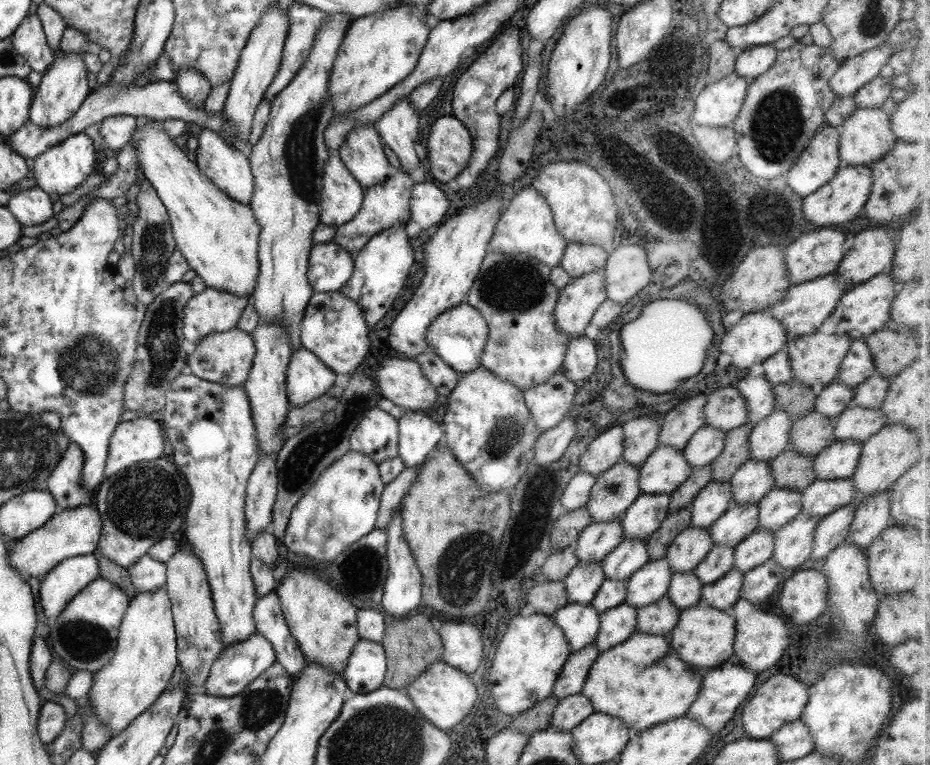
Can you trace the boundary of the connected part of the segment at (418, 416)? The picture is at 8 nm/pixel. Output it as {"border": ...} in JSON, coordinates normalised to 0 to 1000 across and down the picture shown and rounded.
{"border":[[[432,539],[428,553],[427,596],[435,612],[454,607],[476,570],[474,556],[455,539]]]}

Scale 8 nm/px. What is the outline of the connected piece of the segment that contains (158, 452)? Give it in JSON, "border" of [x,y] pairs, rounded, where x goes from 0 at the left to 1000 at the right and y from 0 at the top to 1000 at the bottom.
{"border":[[[158,545],[128,553],[119,567],[110,626],[122,622],[132,612],[151,603],[174,597],[173,557]]]}

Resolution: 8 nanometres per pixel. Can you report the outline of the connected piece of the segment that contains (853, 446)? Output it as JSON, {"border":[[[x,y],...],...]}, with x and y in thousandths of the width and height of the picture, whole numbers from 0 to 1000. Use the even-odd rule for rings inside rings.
{"border":[[[919,575],[897,576],[874,596],[873,614],[878,627],[914,625],[919,617],[926,590],[926,579]]]}

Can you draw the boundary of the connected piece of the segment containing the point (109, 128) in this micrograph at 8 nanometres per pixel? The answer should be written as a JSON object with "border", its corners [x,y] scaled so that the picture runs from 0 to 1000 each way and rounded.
{"border":[[[115,152],[106,159],[105,166],[111,192],[127,199],[143,180],[147,161],[151,158],[142,152]]]}

